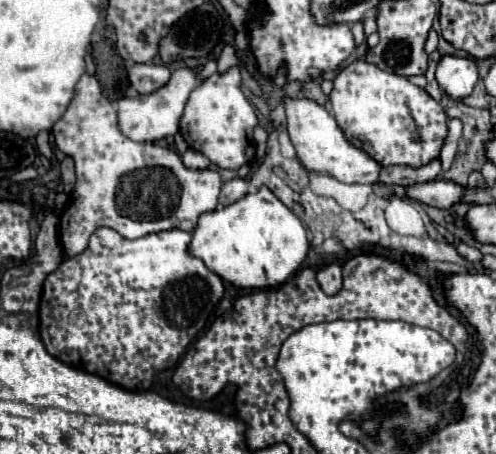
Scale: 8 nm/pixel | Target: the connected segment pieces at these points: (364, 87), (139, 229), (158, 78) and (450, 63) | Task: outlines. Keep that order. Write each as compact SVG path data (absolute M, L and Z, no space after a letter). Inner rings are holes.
M353 61L333 81L331 111L347 141L385 165L421 167L439 159L447 139L447 115L439 101L401 75L381 71L367 61Z
M91 75L79 79L75 99L55 123L53 135L57 147L75 161L77 171L73 199L61 213L59 223L65 257L83 253L97 227L111 227L123 237L143 237L165 229L193 231L199 215L217 207L221 177L213 169L187 169L171 149L125 137L117 125L115 105L103 97L97 79ZM201 171L209 171L209 175Z
M141 63L129 69L129 81L141 95L149 95L161 89L169 81L169 75L171 71L165 65L157 63Z
M445 55L437 65L437 83L451 99L461 101L469 97L477 81L479 69L471 59Z

